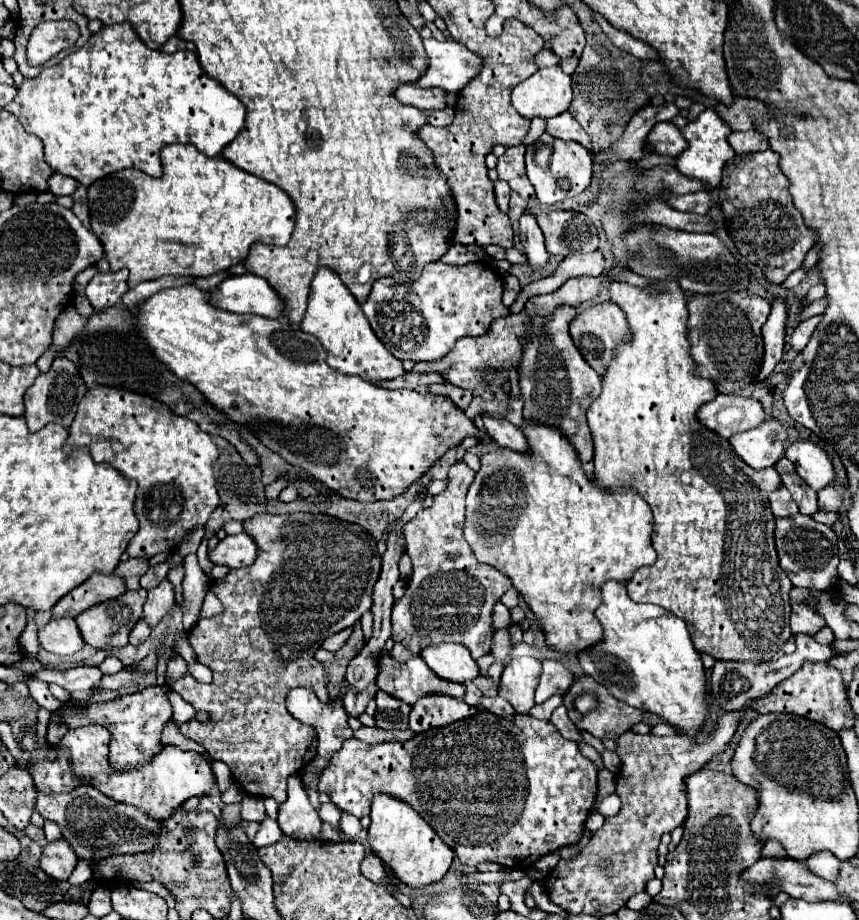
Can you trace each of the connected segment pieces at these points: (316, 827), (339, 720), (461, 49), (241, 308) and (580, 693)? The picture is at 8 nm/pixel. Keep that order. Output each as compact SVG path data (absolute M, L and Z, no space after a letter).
M300 776L288 778L288 798L278 806L276 822L282 832L294 836L296 840L316 840L320 836L322 820L312 808Z
M340 698L336 702L326 704L326 708L320 710L320 720L314 720L314 728L318 732L318 756L312 760L312 766L316 768L318 776L322 774L334 752L342 746L342 742L352 736L352 730L346 720L348 716L342 708Z
M428 38L424 40L424 48L430 58L430 66L416 82L418 86L438 86L446 92L458 94L484 68L484 58L470 52L456 40L440 42L436 38Z
M254 274L230 276L210 290L210 302L216 308L234 314L258 314L266 318L280 318L284 310L282 298L272 286Z
M590 676L578 678L570 686L570 690L564 694L562 704L566 706L568 718L576 724L578 730L586 730L586 732L590 732L592 736L596 736L600 740L614 738L614 736L620 736L620 734L628 732L636 722L642 722L642 716L644 716L642 710L636 710L628 704L622 704L620 700L614 700L610 696L610 692L606 692L606 688L598 682L594 682Z

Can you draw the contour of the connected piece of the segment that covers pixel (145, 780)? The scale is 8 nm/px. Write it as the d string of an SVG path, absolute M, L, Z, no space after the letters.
M90 724L90 726L68 730L60 746L72 752L72 766L78 776L88 778L94 788L98 788L102 794L118 802L142 808L144 812L154 816L154 820L170 818L192 796L198 798L208 796L216 784L210 764L204 760L204 756L196 752L182 752L176 746L164 746L162 752L154 756L150 764L142 768L134 768L134 772L124 772L124 774L110 772L108 742L110 742L110 732L106 732L106 728L98 724Z

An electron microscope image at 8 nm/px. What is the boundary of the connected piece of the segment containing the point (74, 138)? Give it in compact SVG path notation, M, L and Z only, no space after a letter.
M128 22L104 26L86 46L72 52L58 66L44 68L38 78L26 78L8 110L16 114L26 132L36 134L44 142L44 158L50 168L72 176L84 186L124 168L136 168L158 178L162 176L160 150L174 142L192 142L206 156L218 156L244 128L246 116L244 104L202 70L196 52L166 54L150 50Z

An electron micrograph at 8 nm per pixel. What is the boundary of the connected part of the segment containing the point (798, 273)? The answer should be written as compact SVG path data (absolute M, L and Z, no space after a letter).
M800 267L798 270L792 272L788 278L786 278L786 282L782 284L786 290L790 290L790 288L794 288L794 286L798 286L800 282L806 277L808 271L804 269L804 267Z

